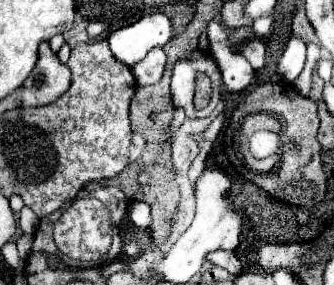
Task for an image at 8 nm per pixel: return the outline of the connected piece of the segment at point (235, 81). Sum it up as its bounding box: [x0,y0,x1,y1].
[207,20,255,92]

